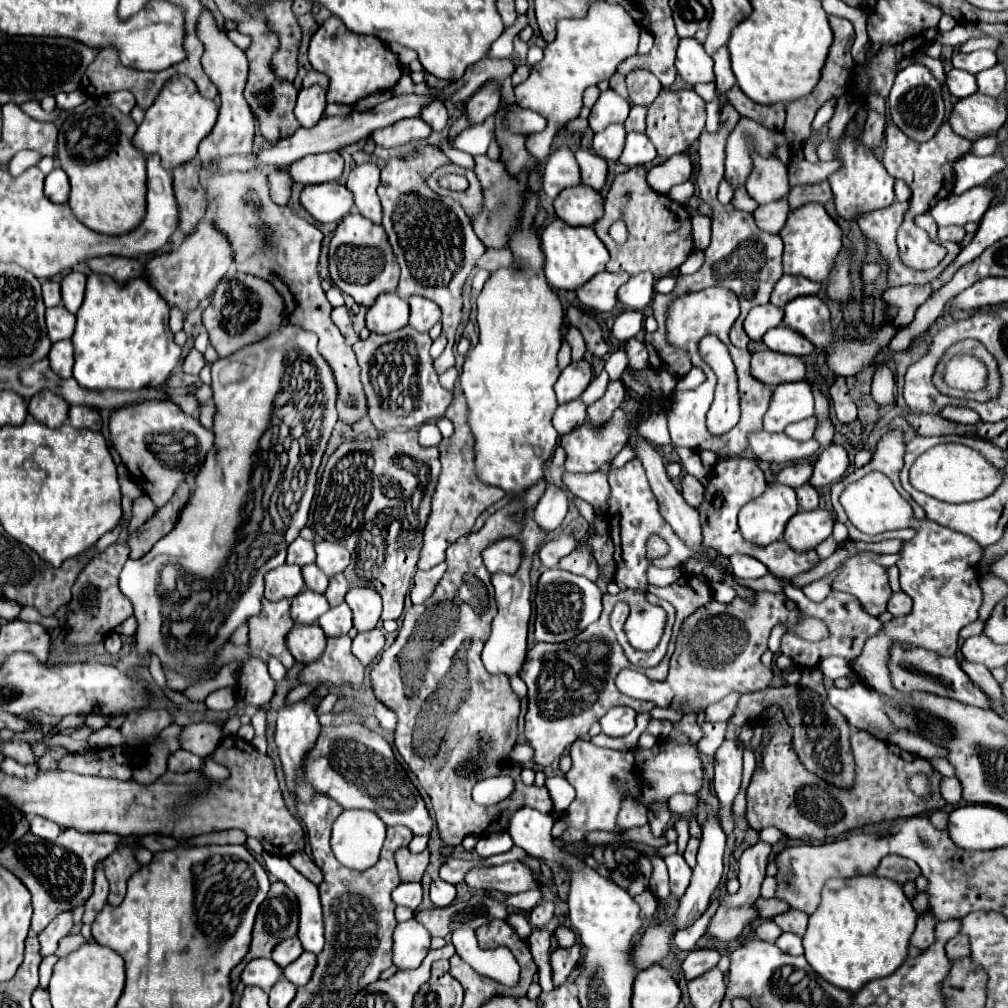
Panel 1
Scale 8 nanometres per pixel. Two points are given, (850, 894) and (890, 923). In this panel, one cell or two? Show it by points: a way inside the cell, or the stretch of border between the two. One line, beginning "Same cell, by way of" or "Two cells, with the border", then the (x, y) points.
Same cell, by way of (868, 913)

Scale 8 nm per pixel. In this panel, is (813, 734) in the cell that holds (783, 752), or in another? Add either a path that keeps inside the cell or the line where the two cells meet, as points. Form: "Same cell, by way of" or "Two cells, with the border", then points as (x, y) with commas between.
Two cells, with the border (790, 730), (793, 735), (794, 749), (797, 751), (805, 768), (818, 774), (826, 783), (835, 785)

